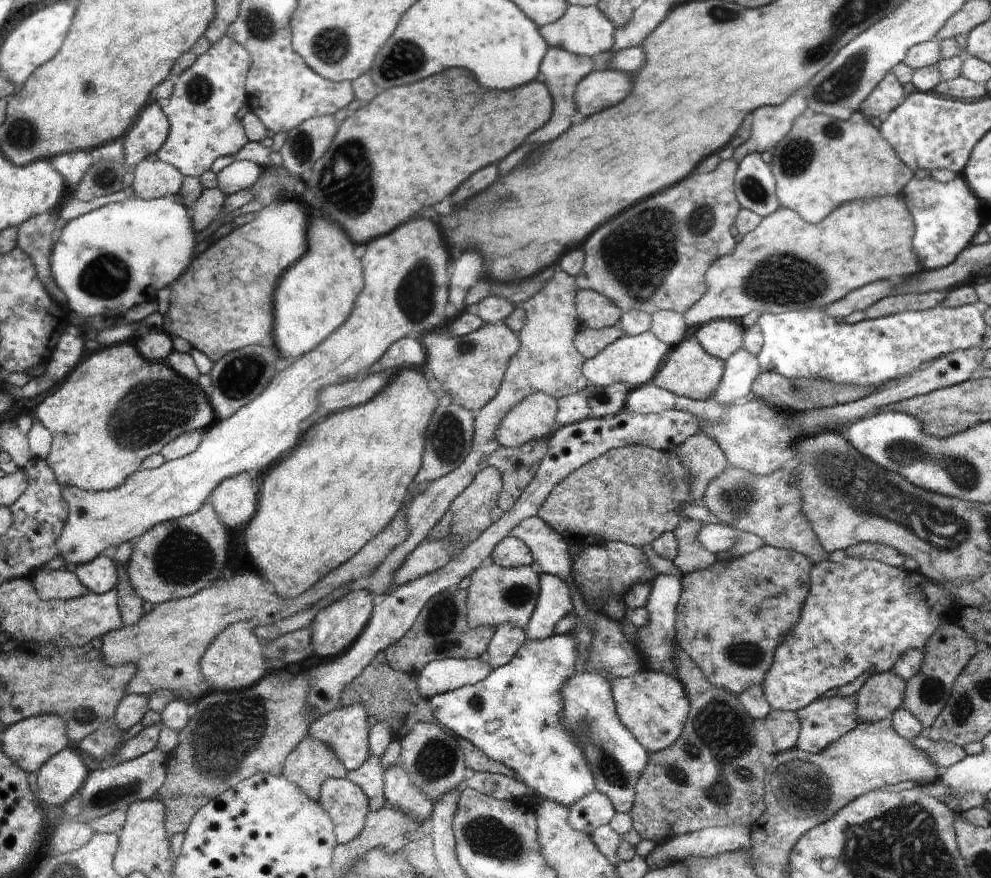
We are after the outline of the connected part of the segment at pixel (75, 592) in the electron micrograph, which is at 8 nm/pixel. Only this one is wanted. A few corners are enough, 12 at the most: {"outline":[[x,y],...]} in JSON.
{"outline":[[73,567],[42,568],[33,581],[44,600],[90,591]]}

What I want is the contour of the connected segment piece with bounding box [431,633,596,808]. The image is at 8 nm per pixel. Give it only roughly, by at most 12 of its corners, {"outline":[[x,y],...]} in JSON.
{"outline":[[571,633],[431,698],[446,731],[569,808],[596,791],[560,726]]}

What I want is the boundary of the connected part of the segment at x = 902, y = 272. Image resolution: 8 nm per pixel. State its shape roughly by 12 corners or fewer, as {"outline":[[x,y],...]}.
{"outline":[[900,196],[781,206],[712,263],[688,327],[924,270]]}

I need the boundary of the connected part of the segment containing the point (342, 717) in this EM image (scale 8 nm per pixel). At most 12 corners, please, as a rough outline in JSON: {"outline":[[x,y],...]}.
{"outline":[[342,706],[312,723],[348,771],[371,756],[367,709]]}

